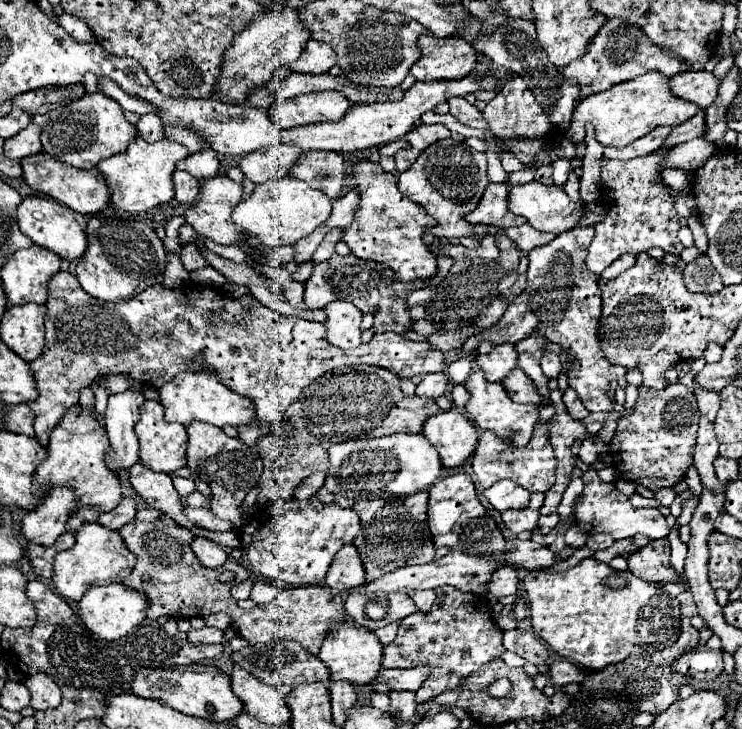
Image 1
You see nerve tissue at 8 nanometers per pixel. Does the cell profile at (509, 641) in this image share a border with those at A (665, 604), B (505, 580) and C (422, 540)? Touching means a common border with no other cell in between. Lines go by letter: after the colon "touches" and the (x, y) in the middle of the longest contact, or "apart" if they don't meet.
A: touches (541, 639)
B: apart
C: apart

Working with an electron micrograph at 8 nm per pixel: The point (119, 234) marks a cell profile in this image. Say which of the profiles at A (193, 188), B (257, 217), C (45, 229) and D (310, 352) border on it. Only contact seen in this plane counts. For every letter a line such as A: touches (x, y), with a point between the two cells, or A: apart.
A: apart
B: apart
C: touches (87, 243)
D: touches (111, 302)

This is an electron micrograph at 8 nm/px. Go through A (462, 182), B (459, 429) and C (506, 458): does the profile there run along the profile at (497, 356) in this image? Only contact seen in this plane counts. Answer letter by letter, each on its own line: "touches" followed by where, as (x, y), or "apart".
A: apart
B: apart
C: apart

